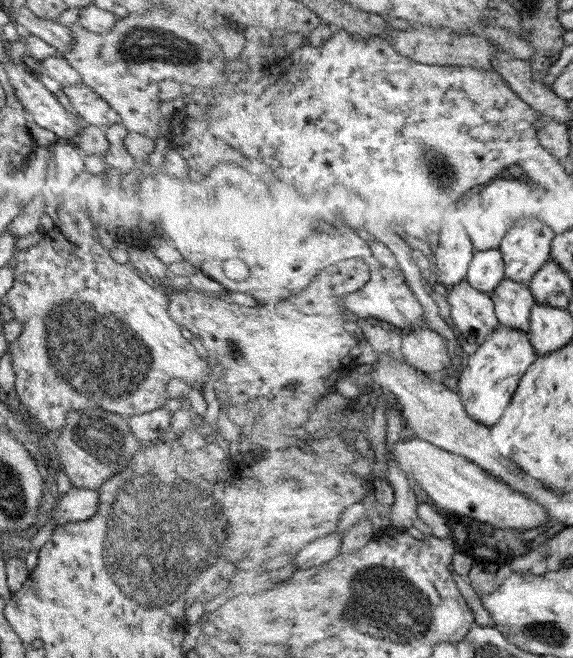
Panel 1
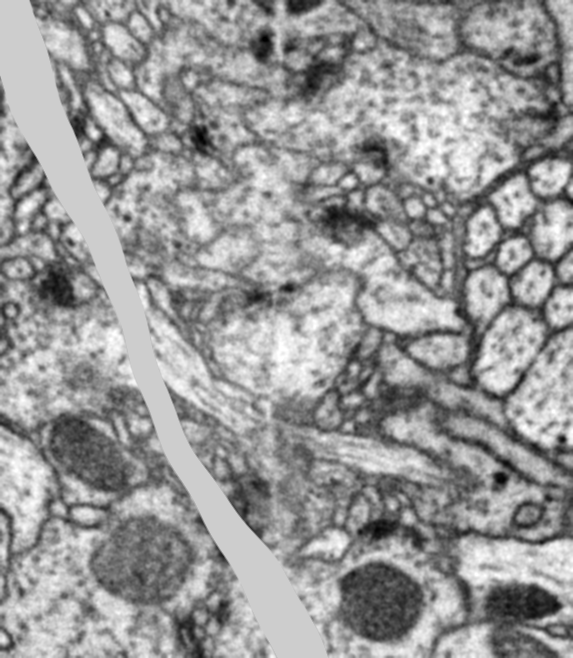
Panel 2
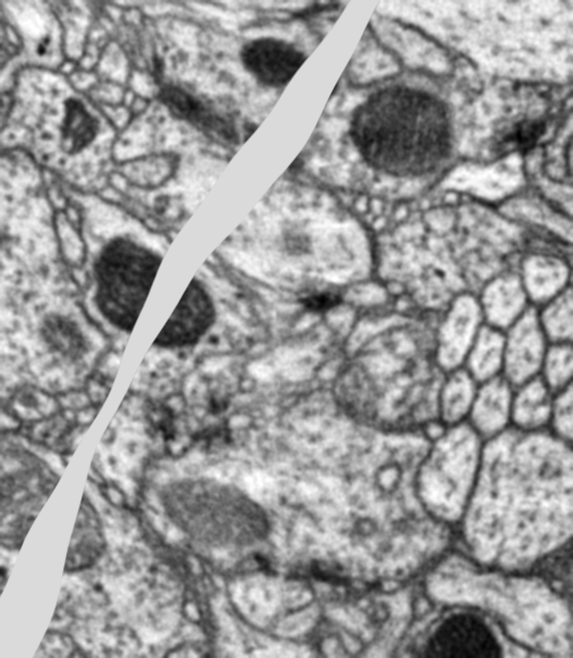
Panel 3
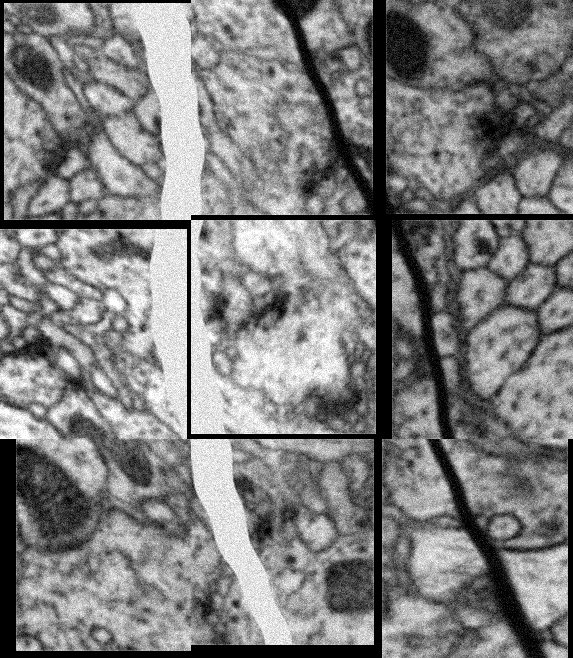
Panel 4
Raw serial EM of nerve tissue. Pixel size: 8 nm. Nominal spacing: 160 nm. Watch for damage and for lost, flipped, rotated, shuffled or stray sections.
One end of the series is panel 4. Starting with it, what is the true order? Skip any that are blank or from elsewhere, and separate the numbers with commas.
4, 2, 1, 3

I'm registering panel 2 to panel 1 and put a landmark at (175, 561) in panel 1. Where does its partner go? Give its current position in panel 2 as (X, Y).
(169, 568)

